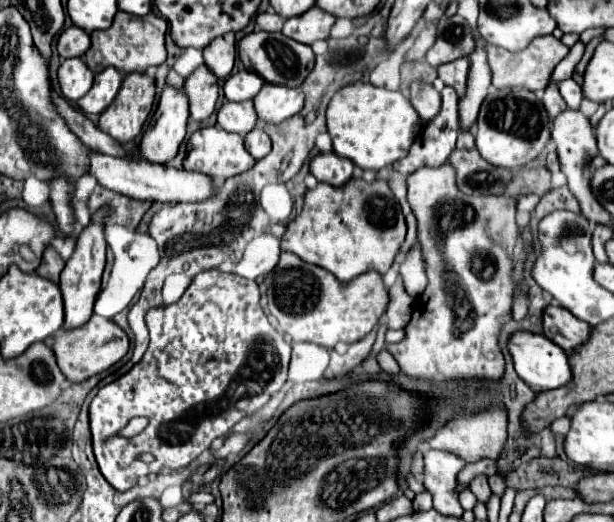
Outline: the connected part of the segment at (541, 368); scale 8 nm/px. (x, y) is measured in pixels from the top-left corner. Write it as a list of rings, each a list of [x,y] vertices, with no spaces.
[[[516,333],[510,339],[510,353],[512,353],[514,369],[516,369],[518,377],[524,383],[528,383],[534,391],[550,391],[550,389],[564,387],[574,377],[572,375],[572,367],[568,363],[568,355],[558,345],[554,345],[550,339],[546,339],[544,335]]]

